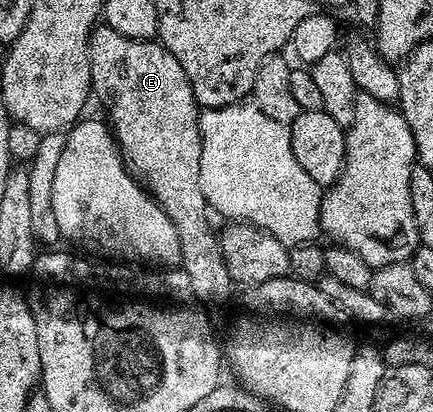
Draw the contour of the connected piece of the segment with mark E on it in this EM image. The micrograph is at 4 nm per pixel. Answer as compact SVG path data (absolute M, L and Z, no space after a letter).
M104 24L96 25L90 34L89 62L92 93L107 110L108 121L124 161L165 210L177 232L181 245L179 266L189 278L196 300L209 308L225 303L231 296L233 281L221 254L217 232L211 226L211 212L201 189L201 109L193 98L192 87L181 64L160 41L131 39Z

